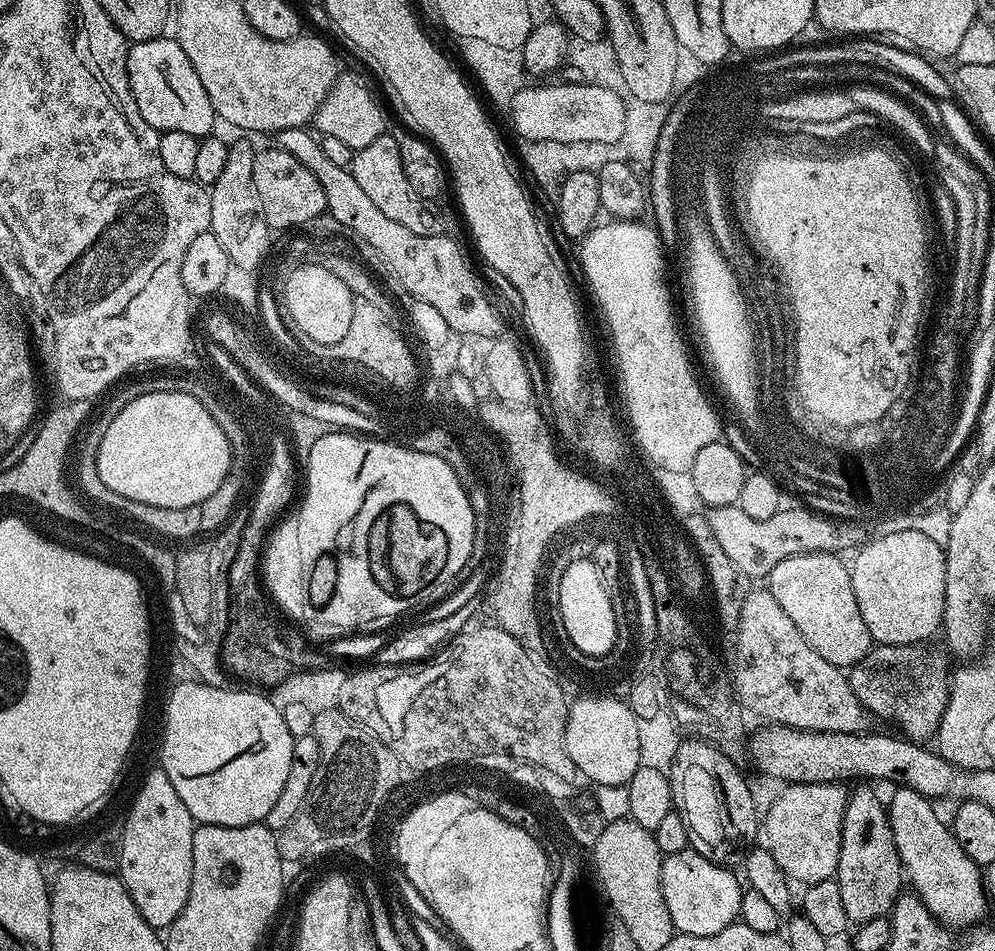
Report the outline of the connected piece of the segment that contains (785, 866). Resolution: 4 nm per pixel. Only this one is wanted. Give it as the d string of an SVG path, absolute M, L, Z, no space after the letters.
M843 783L790 784L781 789L780 797L762 816L762 836L768 839L766 847L774 862L778 862L789 881L800 886L833 879L839 862L849 789Z

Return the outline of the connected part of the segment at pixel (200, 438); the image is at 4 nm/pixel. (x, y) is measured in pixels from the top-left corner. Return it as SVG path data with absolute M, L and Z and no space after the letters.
M155 392L134 398L114 422L103 429L104 437L96 455L96 469L102 482L114 494L122 494L134 502L158 507L194 507L210 498L232 469L232 446L228 437L213 422L206 406L198 398L184 392Z

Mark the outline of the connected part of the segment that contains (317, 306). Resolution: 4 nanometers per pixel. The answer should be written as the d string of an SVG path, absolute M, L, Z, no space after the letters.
M301 264L289 271L286 277L282 308L287 319L296 323L295 331L313 344L322 342L330 345L340 341L346 330L350 330L350 318L354 314L354 293L348 283L338 278L338 274L330 274L330 270L318 265Z

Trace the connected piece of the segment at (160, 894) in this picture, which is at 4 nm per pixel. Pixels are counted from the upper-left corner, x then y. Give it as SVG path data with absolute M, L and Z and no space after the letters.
M153 767L153 772L144 776L132 805L128 808L128 817L122 820L120 866L118 875L134 906L138 906L138 914L146 918L151 928L167 930L182 914L186 902L190 898L190 882L194 874L194 834L197 823L192 819L190 810L186 810L186 802L178 798L178 790L174 790L174 782L165 774L163 768Z

